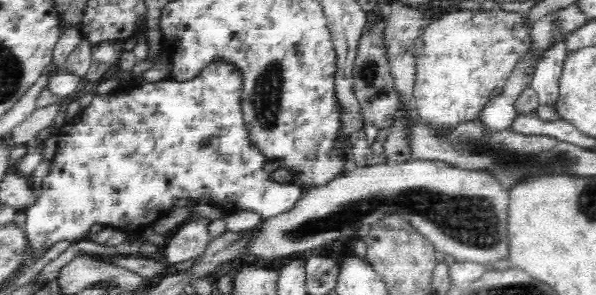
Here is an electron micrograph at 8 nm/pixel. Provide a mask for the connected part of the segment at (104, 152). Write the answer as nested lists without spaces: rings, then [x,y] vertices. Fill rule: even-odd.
[[[210,63],[202,69],[201,73],[194,79],[188,82],[178,82],[175,80],[167,80],[157,83],[132,84],[129,87],[121,88],[114,91],[110,95],[95,94],[91,103],[81,109],[81,111],[66,121],[57,131],[57,150],[55,156],[51,160],[52,167],[48,177],[44,177],[41,182],[41,189],[38,193],[38,201],[30,207],[26,213],[26,238],[30,240],[32,248],[41,248],[42,246],[52,246],[57,241],[67,240],[71,243],[87,239],[88,231],[93,224],[99,223],[102,226],[115,227],[125,233],[138,233],[152,224],[165,212],[172,208],[173,203],[179,199],[192,199],[194,201],[208,198],[212,200],[214,207],[226,210],[232,213],[236,210],[253,211],[260,215],[261,219],[290,211],[294,204],[300,199],[303,191],[300,186],[288,183],[279,184],[278,182],[270,181],[270,172],[264,170],[266,165],[265,157],[247,140],[247,133],[243,126],[242,110],[239,101],[239,93],[242,86],[242,74],[235,69],[233,65],[227,63]]]

